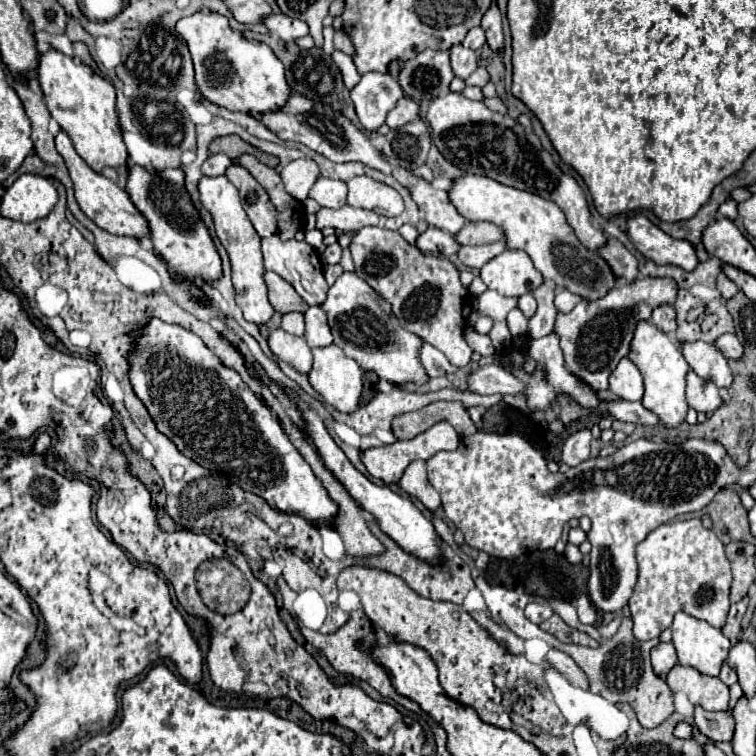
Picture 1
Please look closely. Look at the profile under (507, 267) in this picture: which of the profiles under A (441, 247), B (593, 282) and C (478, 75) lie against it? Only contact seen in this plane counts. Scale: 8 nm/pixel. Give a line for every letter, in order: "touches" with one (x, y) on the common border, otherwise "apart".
A: apart
B: touches (530, 260)
C: apart

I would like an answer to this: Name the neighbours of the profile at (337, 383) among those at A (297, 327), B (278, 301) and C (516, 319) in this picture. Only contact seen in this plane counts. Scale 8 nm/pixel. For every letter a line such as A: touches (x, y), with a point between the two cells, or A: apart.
A: apart
B: apart
C: apart

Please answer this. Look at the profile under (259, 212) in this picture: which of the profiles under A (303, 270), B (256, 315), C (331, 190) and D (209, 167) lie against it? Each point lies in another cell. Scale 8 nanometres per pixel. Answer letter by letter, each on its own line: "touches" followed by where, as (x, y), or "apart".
A: touches (269, 236)
B: touches (242, 205)
C: apart
D: touches (228, 168)

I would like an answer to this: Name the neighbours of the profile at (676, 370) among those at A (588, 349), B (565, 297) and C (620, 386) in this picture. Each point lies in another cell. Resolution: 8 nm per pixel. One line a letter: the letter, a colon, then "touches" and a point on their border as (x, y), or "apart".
A: touches (633, 334)
B: apart
C: touches (639, 373)

